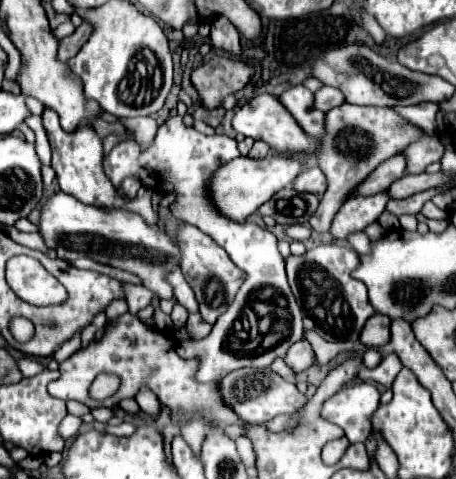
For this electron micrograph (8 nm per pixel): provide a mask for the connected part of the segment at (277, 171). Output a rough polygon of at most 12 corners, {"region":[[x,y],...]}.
{"region":[[238,156],[210,178],[210,202],[244,222],[304,164]]}

